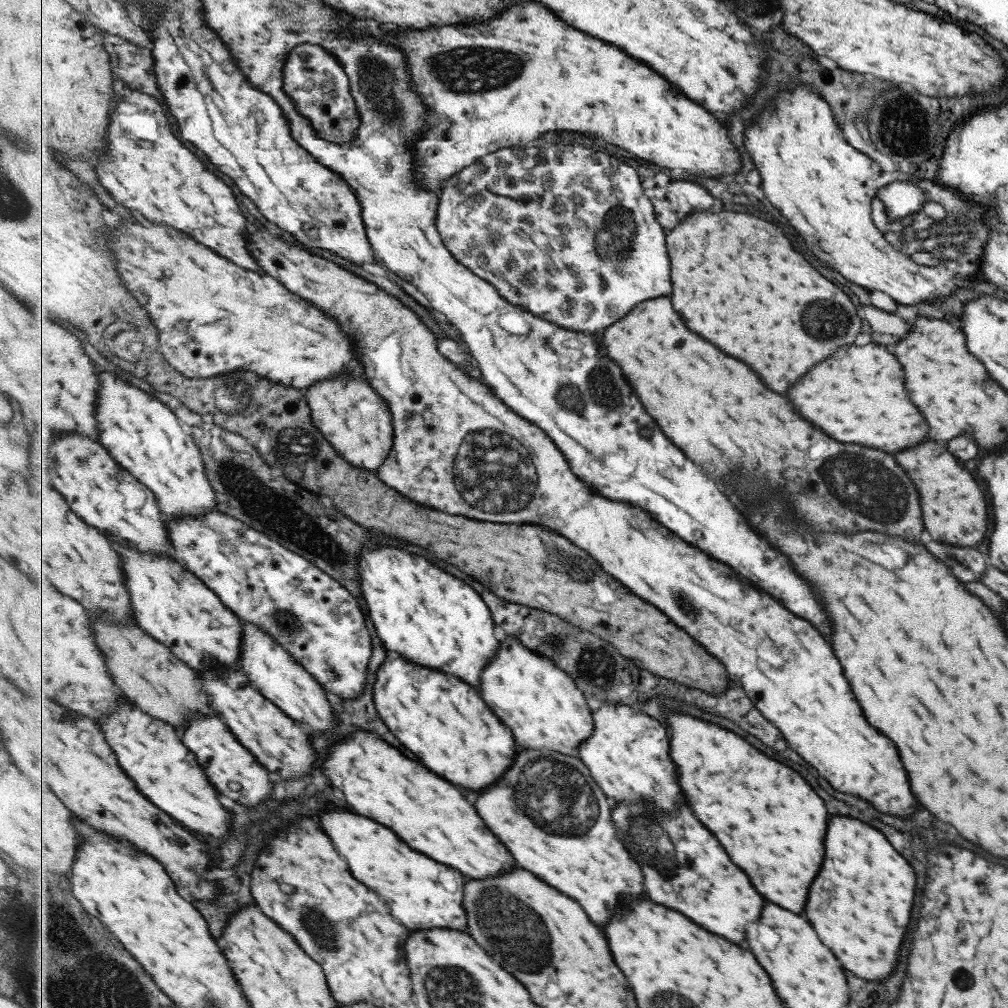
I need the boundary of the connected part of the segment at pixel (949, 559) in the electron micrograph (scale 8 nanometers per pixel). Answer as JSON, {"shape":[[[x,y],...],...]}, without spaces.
{"shape":[[[927,540],[925,548],[933,556],[941,558],[941,562],[945,562],[949,570],[955,572],[955,576],[961,582],[979,582],[979,578],[985,574],[988,558],[974,547],[943,546],[943,544]]]}

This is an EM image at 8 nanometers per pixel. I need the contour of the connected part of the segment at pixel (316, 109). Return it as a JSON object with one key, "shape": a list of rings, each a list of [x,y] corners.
{"shape":[[[299,44],[291,52],[286,62],[286,92],[323,140],[343,144],[358,136],[361,113],[351,92],[350,76],[338,58],[322,45]]]}

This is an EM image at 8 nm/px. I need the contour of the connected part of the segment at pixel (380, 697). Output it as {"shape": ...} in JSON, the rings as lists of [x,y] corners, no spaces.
{"shape":[[[390,653],[384,666],[377,671],[377,683],[374,686],[375,704],[387,726],[399,741],[411,752],[415,752],[439,776],[471,790],[483,790],[483,786],[493,784],[515,762],[517,752],[513,732],[491,712],[479,690],[463,682],[459,676],[425,668],[421,664],[413,664],[403,655]]]}

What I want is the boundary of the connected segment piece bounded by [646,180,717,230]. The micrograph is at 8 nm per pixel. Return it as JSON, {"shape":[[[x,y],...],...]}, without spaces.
{"shape":[[[678,180],[662,188],[649,188],[646,195],[654,201],[658,221],[663,228],[675,228],[687,214],[711,210],[717,202],[709,190],[695,182]]]}

